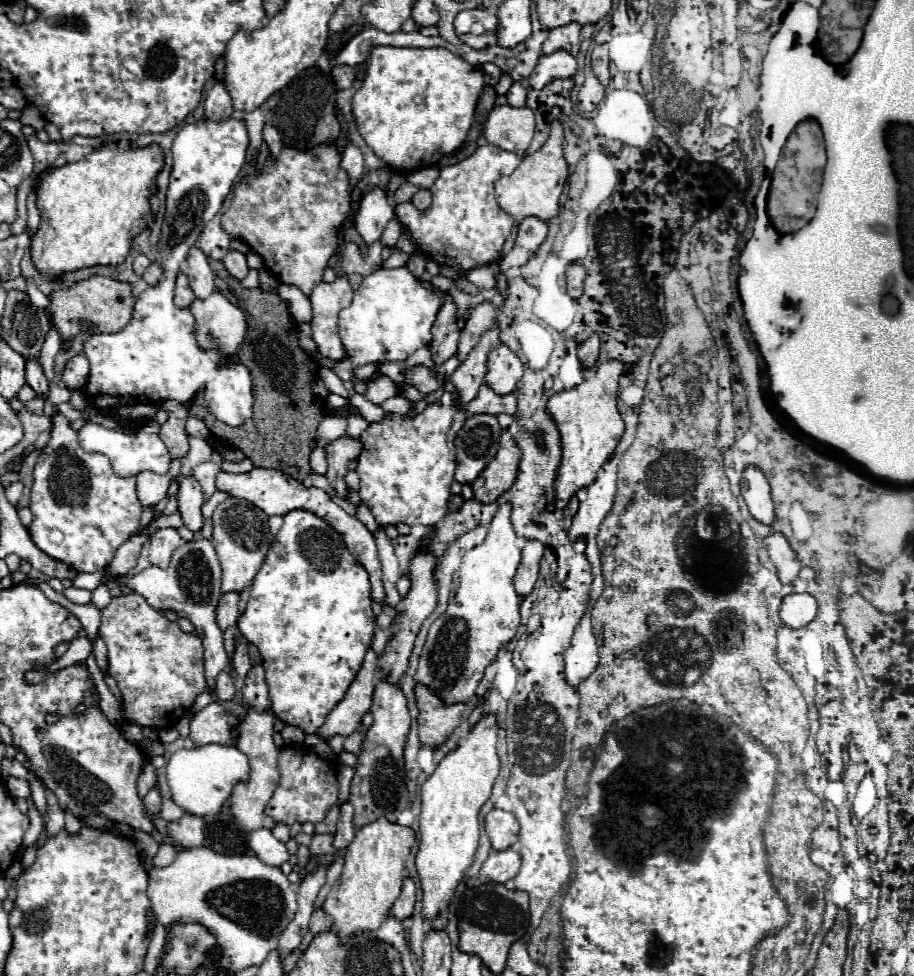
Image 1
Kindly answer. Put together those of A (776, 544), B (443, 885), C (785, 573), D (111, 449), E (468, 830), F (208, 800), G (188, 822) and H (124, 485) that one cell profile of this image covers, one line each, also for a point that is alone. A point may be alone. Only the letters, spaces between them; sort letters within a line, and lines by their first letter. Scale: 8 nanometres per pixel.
A C
B E
D
F
G
H

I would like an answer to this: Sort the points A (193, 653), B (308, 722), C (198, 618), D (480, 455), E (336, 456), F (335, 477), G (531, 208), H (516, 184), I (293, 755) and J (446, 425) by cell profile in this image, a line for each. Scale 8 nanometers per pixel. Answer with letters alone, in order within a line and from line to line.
A
B
C
D
E F
G H
I
J

